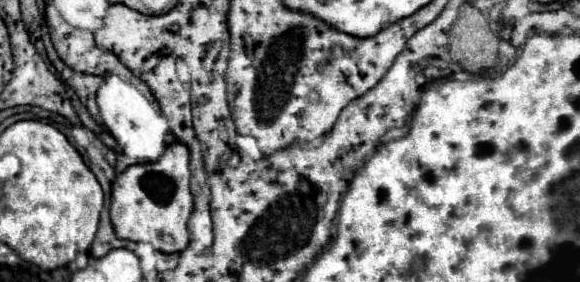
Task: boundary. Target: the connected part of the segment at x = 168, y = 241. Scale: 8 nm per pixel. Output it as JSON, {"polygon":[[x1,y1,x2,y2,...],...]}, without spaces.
{"polygon":[[182,142,170,144,156,162,126,168,112,182,110,218,116,236,130,242,150,242,164,254,182,252,188,246,190,238,186,224,192,208,194,198,190,192,188,146]]}

